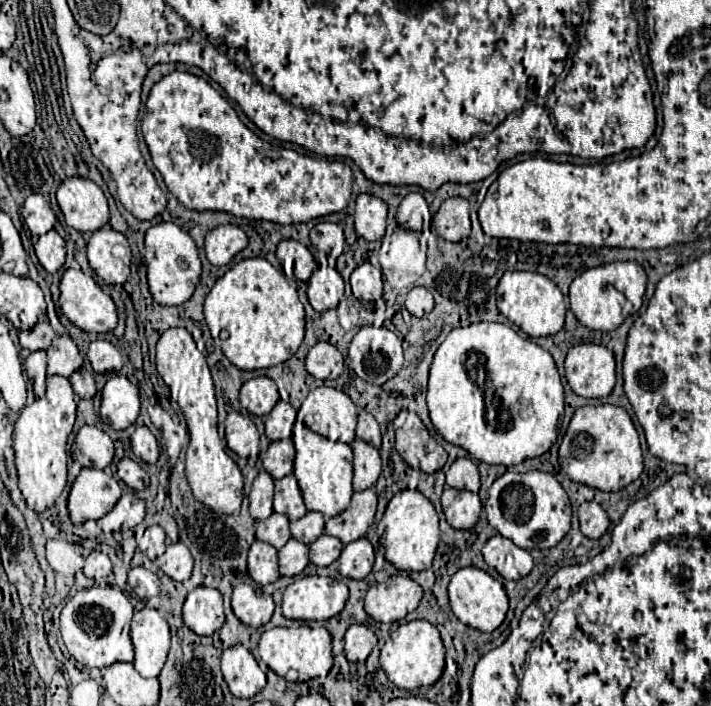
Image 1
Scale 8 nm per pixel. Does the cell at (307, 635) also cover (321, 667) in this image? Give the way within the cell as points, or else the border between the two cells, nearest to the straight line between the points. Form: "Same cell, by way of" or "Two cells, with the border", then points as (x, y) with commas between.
Same cell, by way of (319, 652)

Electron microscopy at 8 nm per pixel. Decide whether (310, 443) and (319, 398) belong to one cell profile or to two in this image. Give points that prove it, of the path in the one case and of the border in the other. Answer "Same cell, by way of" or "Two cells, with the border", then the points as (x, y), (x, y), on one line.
Two cells, with the border (298, 423), (305, 425), (307, 428), (309, 428), (309, 430), (311, 430), (311, 432), (324, 436), (325, 438), (327, 438), (327, 440), (350, 444)

